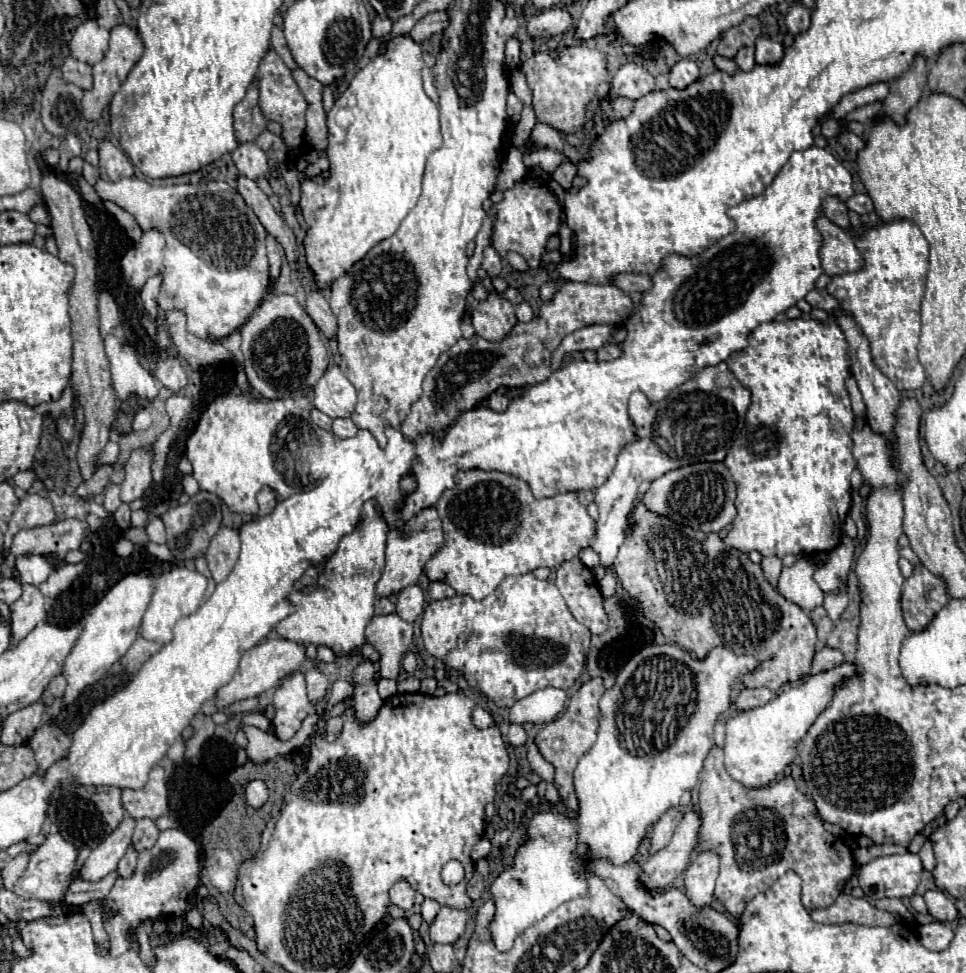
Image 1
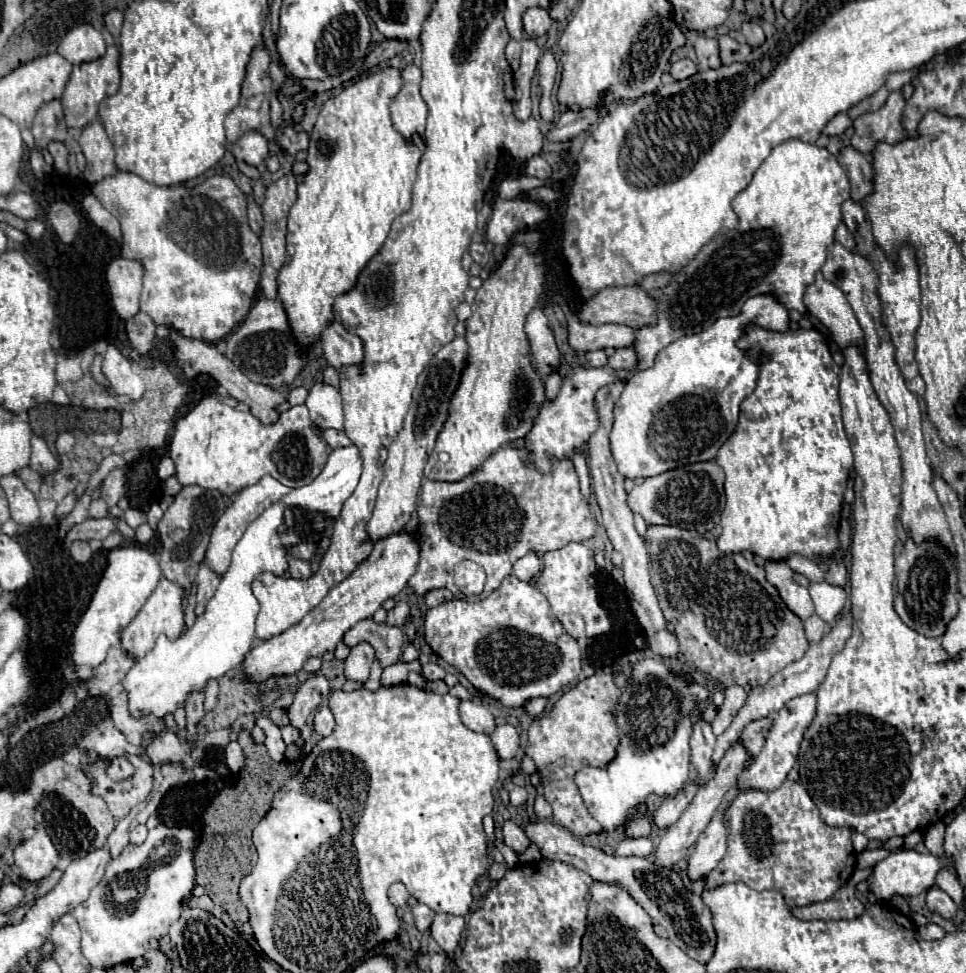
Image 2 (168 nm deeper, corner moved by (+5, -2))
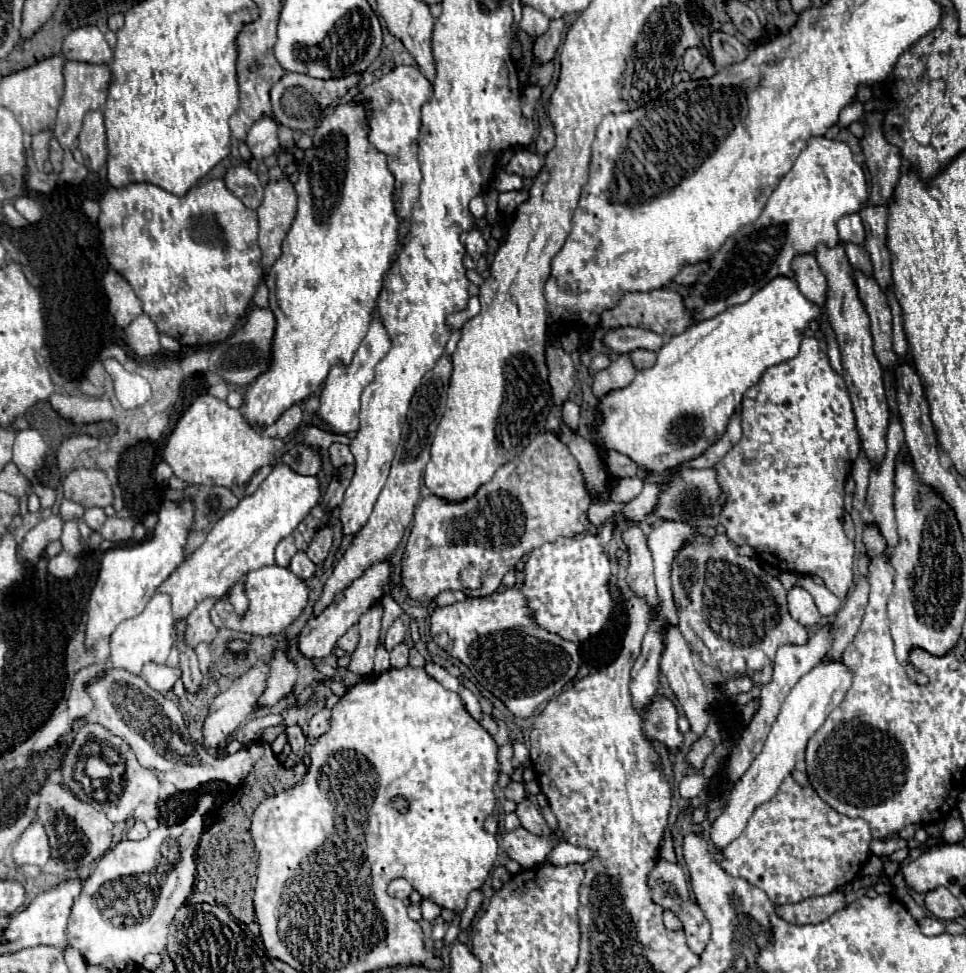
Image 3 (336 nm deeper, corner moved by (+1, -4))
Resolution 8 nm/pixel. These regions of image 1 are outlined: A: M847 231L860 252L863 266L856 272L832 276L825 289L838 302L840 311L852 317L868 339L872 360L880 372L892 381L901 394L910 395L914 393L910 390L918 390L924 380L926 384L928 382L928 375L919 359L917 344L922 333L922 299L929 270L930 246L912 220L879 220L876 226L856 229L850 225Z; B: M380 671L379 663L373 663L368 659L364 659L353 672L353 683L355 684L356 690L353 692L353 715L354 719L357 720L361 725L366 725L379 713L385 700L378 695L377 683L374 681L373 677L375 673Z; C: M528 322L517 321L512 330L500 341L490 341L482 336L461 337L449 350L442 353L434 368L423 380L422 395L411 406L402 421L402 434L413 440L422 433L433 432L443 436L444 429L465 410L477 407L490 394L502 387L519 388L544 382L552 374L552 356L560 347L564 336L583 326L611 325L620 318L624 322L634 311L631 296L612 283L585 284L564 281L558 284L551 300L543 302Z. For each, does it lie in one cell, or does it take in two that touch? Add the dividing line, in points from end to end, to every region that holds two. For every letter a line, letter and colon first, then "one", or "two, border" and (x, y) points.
A: one
B: one
C: one

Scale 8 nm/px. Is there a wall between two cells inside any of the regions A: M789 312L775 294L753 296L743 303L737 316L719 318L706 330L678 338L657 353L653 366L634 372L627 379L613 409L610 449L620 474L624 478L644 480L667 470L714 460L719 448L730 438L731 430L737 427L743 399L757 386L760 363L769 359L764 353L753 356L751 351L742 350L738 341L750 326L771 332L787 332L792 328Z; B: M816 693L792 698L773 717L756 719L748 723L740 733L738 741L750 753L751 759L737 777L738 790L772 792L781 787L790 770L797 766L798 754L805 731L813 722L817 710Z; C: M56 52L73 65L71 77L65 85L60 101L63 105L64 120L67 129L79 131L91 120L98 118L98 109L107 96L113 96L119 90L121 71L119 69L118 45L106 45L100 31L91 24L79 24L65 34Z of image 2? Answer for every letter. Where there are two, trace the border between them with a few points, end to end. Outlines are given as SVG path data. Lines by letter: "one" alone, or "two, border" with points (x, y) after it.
A: one
B: two, border (772, 717), (762, 747), (751, 758)
C: two, border (106, 45), (104, 54), (100, 57), (73, 65)

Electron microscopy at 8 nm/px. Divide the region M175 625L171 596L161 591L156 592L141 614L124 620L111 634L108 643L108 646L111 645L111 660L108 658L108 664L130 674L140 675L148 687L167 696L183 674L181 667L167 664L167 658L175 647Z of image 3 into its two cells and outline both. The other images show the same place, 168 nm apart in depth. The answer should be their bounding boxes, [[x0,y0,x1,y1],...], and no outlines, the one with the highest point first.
[[108,591,175,675],[140,661,182,696]]

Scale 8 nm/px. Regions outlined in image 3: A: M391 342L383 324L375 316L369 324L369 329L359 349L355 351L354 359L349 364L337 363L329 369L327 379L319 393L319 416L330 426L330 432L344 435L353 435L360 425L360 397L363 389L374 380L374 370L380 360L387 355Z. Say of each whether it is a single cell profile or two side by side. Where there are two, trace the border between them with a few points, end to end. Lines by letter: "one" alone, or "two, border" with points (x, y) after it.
A: one

